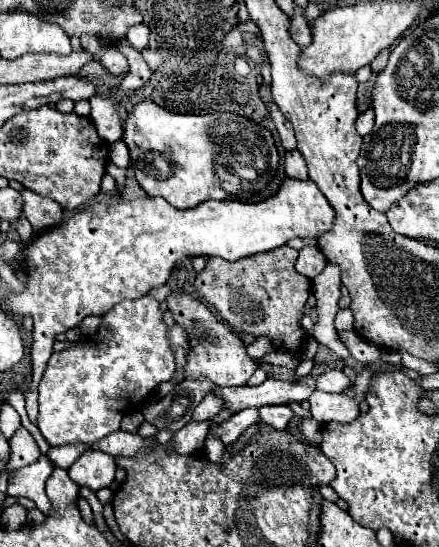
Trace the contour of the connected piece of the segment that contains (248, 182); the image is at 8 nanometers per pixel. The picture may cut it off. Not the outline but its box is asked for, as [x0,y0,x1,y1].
[124,100,280,210]

